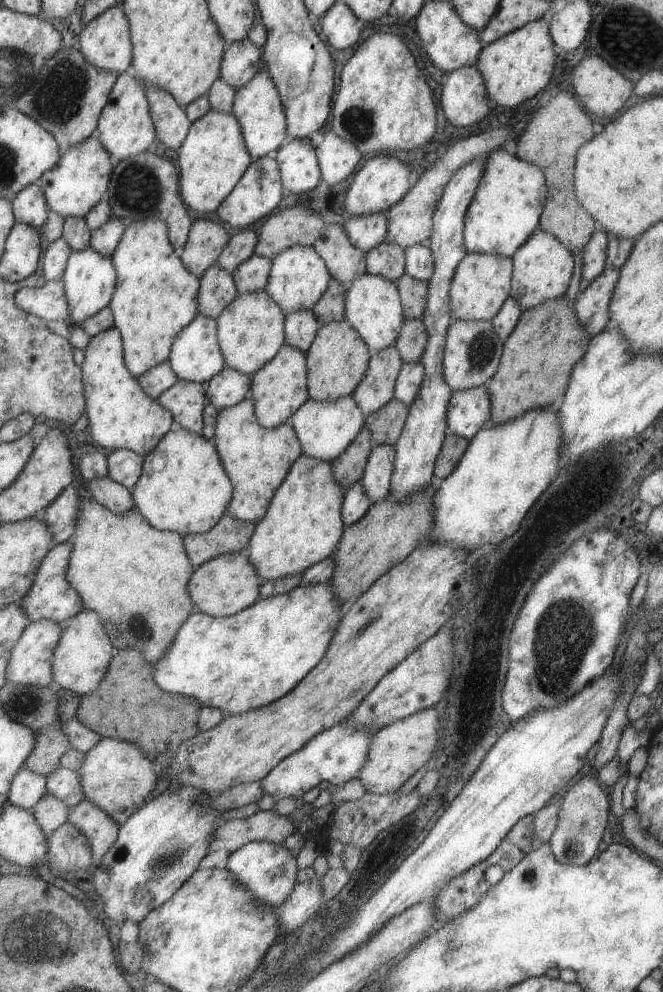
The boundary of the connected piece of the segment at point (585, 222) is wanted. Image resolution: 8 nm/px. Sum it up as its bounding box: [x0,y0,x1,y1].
[517,91,595,251]

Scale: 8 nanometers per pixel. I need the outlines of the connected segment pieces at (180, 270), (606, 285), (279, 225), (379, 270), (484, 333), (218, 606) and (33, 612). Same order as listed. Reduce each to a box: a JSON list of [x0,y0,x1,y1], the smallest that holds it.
[[110,219,200,378],[575,265,619,336],[255,204,327,259],[366,242,405,281],[443,319,505,391],[187,553,261,617],[20,541,86,624]]

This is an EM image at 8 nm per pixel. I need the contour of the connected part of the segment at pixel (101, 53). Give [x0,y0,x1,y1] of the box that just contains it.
[78,3,133,76]

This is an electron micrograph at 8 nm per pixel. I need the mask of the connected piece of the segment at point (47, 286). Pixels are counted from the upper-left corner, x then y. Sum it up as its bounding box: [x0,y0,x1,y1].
[15,279,70,323]

